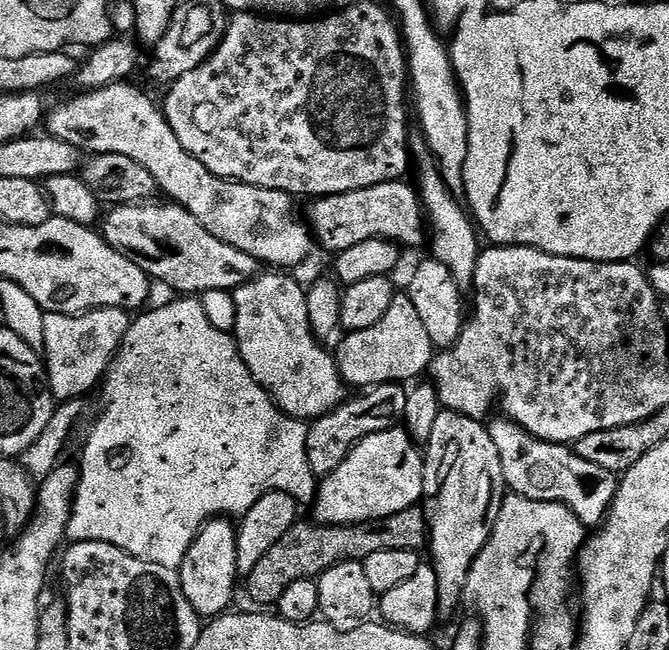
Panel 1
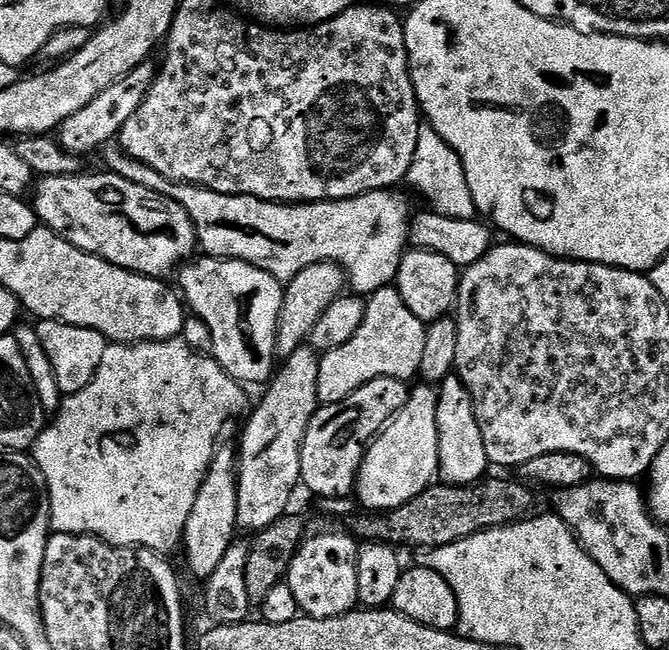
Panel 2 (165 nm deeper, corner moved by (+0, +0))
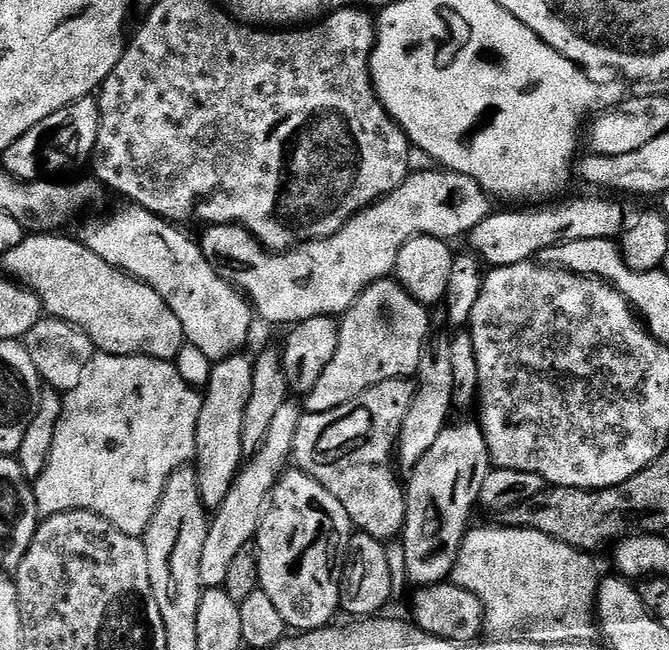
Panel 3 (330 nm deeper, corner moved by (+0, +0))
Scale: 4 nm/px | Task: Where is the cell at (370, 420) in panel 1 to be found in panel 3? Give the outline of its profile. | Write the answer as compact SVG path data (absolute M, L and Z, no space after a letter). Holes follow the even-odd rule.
M412 378L378 382L378 386L370 386L370 390L334 410L301 415L298 434L294 436L295 467L322 482L342 502L353 525L376 540L391 542L404 531L406 488L396 477L394 453L400 442L402 422L406 422L416 397L416 386L417 381Z

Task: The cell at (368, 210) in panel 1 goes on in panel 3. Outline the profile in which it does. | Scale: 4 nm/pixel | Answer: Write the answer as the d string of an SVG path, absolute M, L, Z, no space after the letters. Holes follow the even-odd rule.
M584 196L581 200L572 200L569 204L552 202L547 206L524 206L521 212L488 213L470 233L471 251L484 261L489 269L515 264L527 264L539 257L542 250L553 248L555 244L564 244L567 240L616 240L625 231L624 208L619 199L599 200L596 196Z

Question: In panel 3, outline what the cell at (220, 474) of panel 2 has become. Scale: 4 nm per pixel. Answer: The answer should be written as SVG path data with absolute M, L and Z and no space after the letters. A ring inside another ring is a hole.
M244 354L228 356L213 363L210 382L203 393L204 405L198 418L196 431L196 458L194 467L198 474L198 490L202 490L204 507L215 510L226 502L226 496L242 471L246 453L242 446L242 420L246 418L246 406L250 402L254 374L253 361Z

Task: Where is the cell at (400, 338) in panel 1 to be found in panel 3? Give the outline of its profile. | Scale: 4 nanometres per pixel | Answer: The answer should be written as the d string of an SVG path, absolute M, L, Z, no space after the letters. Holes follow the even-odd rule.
M395 279L376 280L348 307L339 321L338 350L314 390L306 393L308 412L334 410L358 394L394 378L412 378L419 373L422 350L430 335L430 312Z

